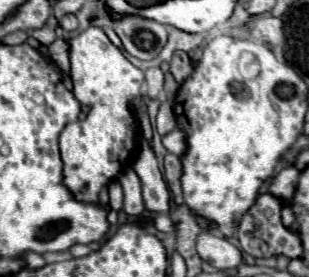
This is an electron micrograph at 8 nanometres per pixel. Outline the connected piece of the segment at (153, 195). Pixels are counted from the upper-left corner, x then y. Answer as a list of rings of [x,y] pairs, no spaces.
[[[142,142],[140,154],[134,162],[134,170],[142,180],[142,196],[144,196],[146,210],[168,214],[170,212],[170,190],[158,168],[154,150],[146,142]]]

